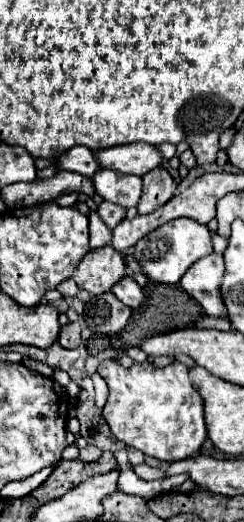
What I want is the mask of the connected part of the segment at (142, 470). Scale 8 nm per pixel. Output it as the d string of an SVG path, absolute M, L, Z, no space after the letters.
M131 465L131 467L141 479L163 479L165 477L163 469L151 469L147 465Z

